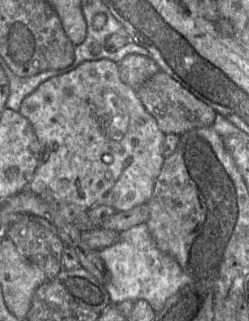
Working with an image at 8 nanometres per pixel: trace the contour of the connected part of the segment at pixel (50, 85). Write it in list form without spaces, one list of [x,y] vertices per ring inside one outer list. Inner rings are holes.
[[[109,59],[86,61],[67,73],[51,77],[24,98],[18,112],[30,122],[41,145],[41,160],[28,184],[28,190],[33,194],[44,201],[64,202],[83,209],[90,209],[96,205],[106,205],[112,207],[115,211],[127,211],[148,203],[165,160],[162,154],[162,144],[166,134],[160,130],[155,118],[145,109],[136,90],[121,80],[118,63]]]

